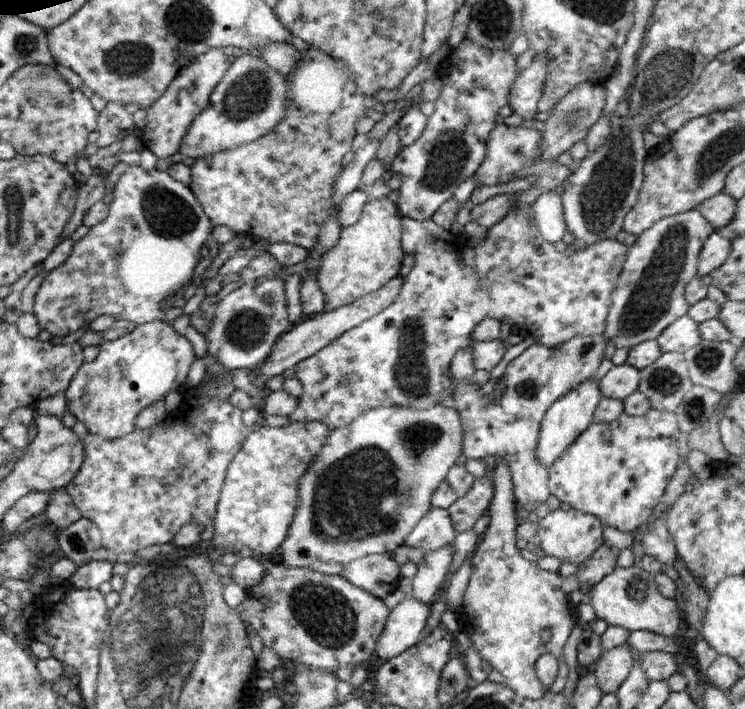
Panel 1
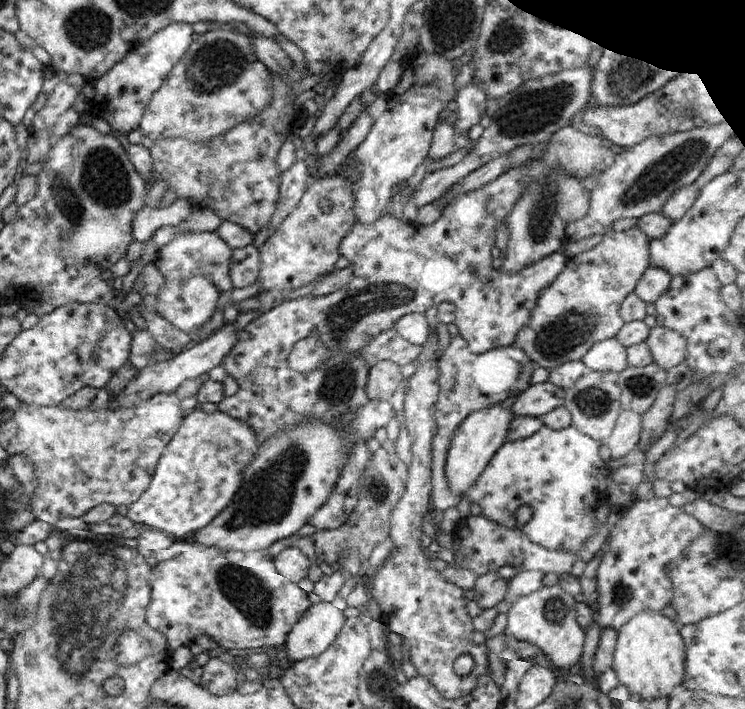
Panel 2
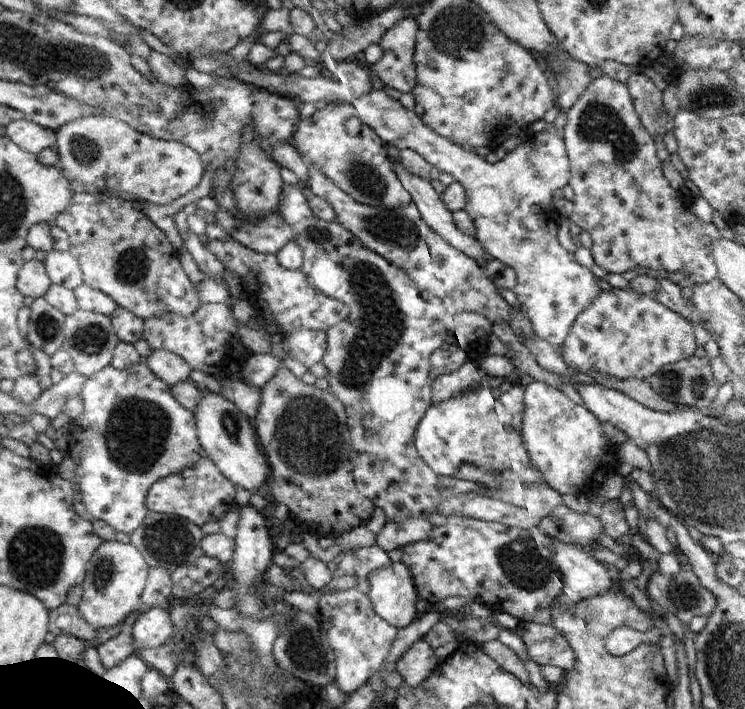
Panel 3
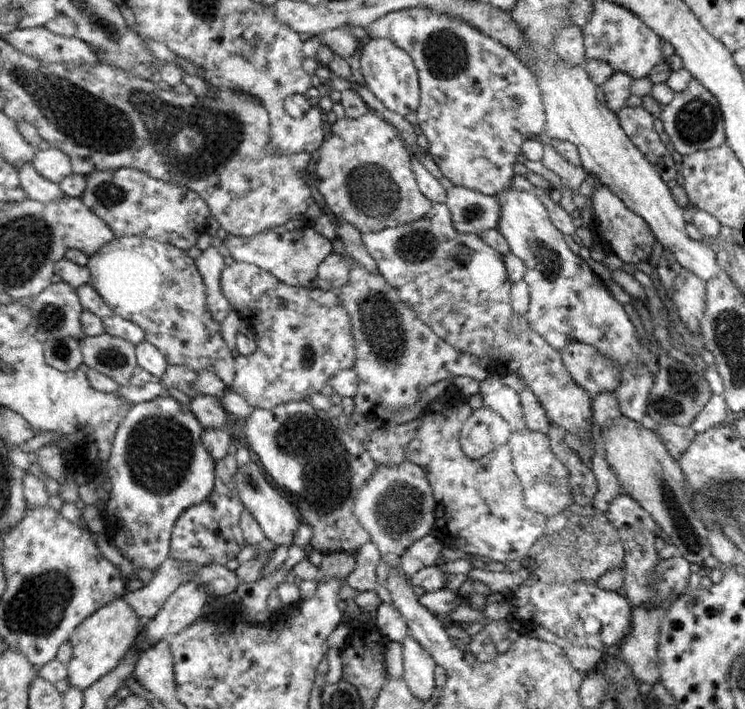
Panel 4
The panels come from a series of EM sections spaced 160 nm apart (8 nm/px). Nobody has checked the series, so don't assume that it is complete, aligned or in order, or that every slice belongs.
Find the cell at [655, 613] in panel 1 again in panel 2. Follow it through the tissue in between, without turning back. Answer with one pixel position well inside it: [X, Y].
[548, 618]

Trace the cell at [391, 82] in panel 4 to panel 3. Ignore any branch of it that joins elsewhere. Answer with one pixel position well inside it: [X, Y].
[396, 69]

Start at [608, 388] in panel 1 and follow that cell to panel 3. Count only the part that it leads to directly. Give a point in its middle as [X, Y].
[172, 370]

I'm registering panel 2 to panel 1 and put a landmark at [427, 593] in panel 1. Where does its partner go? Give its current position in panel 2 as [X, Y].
[334, 581]

